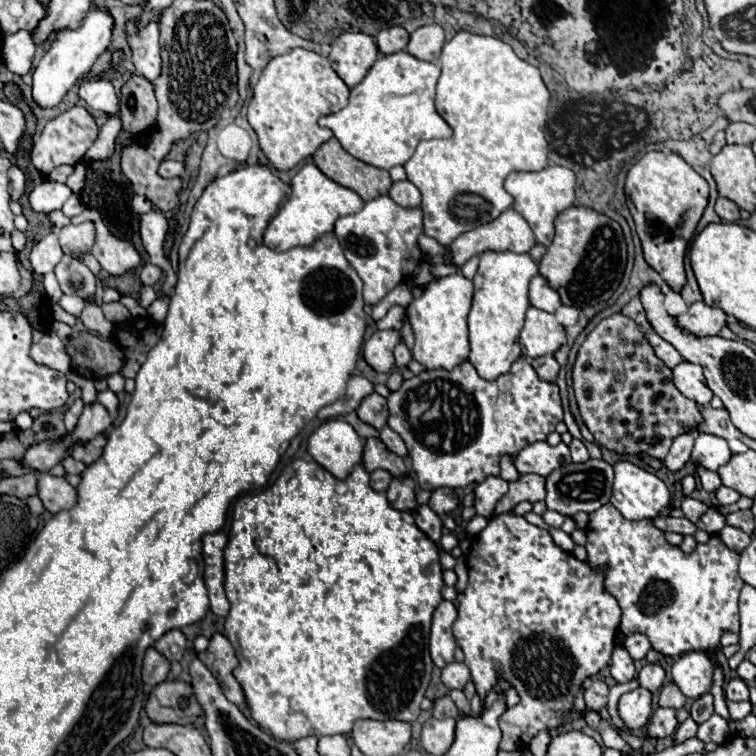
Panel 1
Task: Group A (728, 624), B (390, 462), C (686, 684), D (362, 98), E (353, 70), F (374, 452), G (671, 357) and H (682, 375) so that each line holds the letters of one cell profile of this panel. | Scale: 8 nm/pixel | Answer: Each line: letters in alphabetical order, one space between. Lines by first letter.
A
B F
C
D
E
G
H

